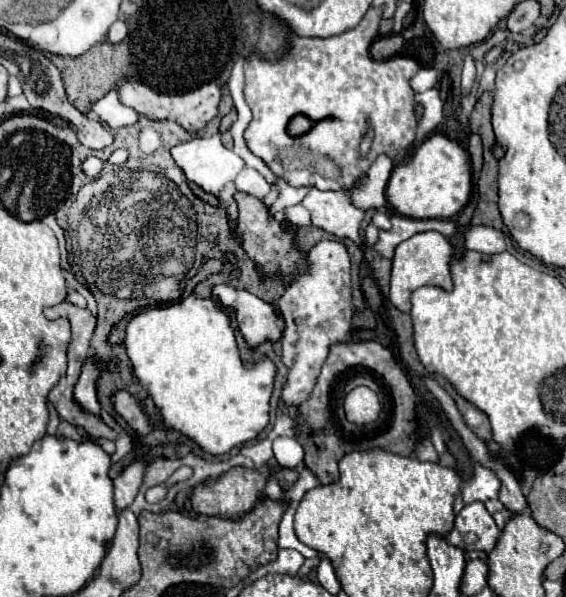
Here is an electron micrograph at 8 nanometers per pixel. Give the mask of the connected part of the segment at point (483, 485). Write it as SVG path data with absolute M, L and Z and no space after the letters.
M475 464L475 474L463 488L463 500L467 504L475 500L485 502L489 498L497 498L497 492L499 492L497 476L491 470L483 468L481 464Z

